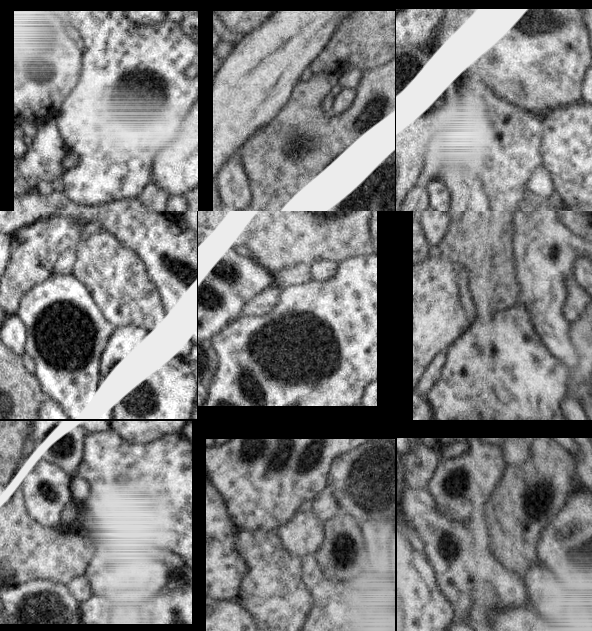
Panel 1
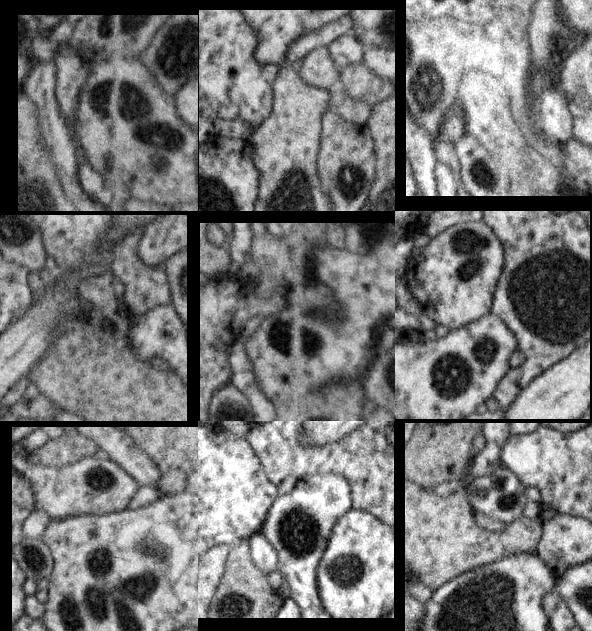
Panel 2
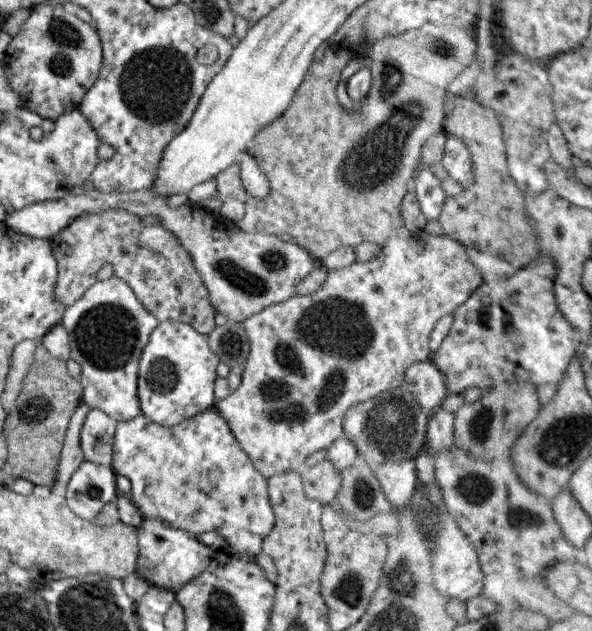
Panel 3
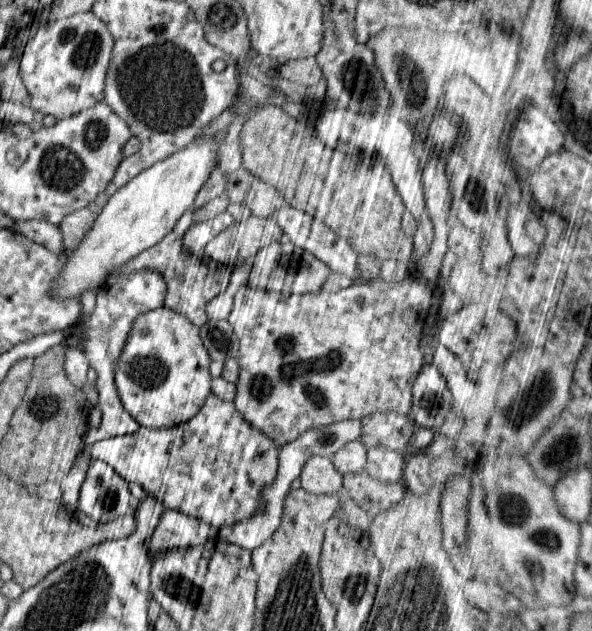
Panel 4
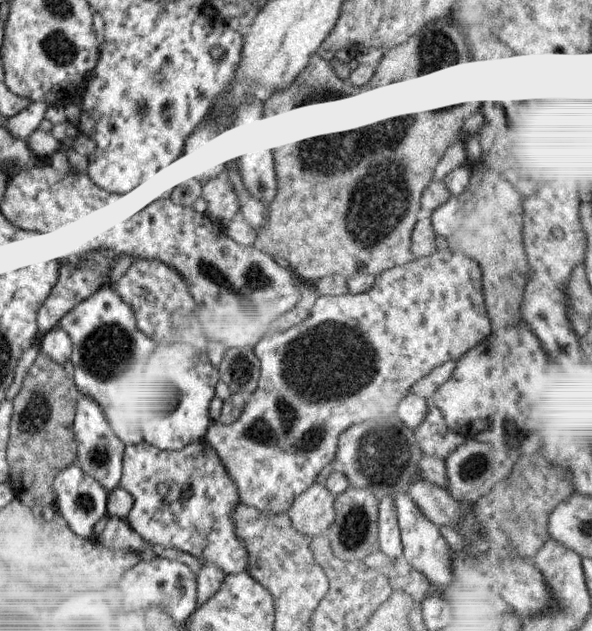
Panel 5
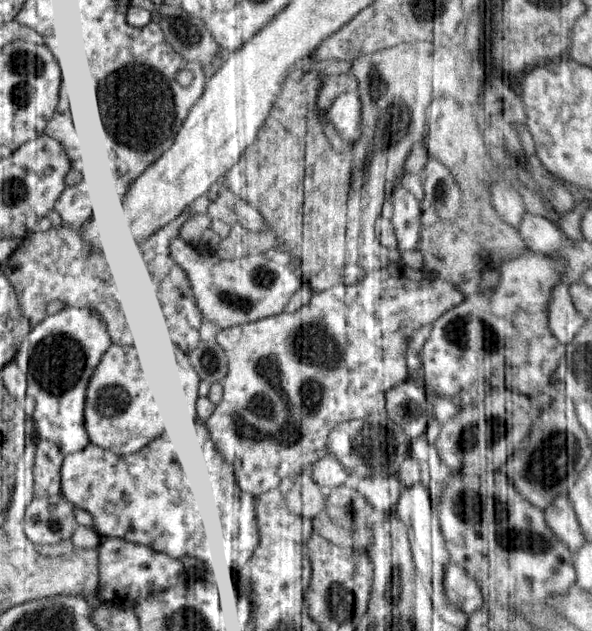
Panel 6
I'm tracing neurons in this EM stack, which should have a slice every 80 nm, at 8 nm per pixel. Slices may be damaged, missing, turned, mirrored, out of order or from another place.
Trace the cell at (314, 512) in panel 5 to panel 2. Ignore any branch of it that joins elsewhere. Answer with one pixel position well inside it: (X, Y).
(318, 69)

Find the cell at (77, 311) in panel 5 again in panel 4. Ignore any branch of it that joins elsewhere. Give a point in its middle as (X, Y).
(118, 301)

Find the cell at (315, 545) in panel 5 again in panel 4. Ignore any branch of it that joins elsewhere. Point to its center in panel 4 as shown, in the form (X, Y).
(349, 571)

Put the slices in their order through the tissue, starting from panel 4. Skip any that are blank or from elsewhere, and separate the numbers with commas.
4, 2, 6, 3, 1, 5

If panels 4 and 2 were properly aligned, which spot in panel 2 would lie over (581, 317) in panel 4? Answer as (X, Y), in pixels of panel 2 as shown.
(385, 329)

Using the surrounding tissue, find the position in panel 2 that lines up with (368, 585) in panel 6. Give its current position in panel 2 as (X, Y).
(369, 166)

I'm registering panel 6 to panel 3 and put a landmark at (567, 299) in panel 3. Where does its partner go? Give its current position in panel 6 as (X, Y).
(551, 318)

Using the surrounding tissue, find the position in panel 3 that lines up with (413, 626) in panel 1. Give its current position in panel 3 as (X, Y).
(439, 572)

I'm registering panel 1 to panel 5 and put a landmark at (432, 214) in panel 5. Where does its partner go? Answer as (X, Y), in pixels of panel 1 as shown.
(426, 215)

